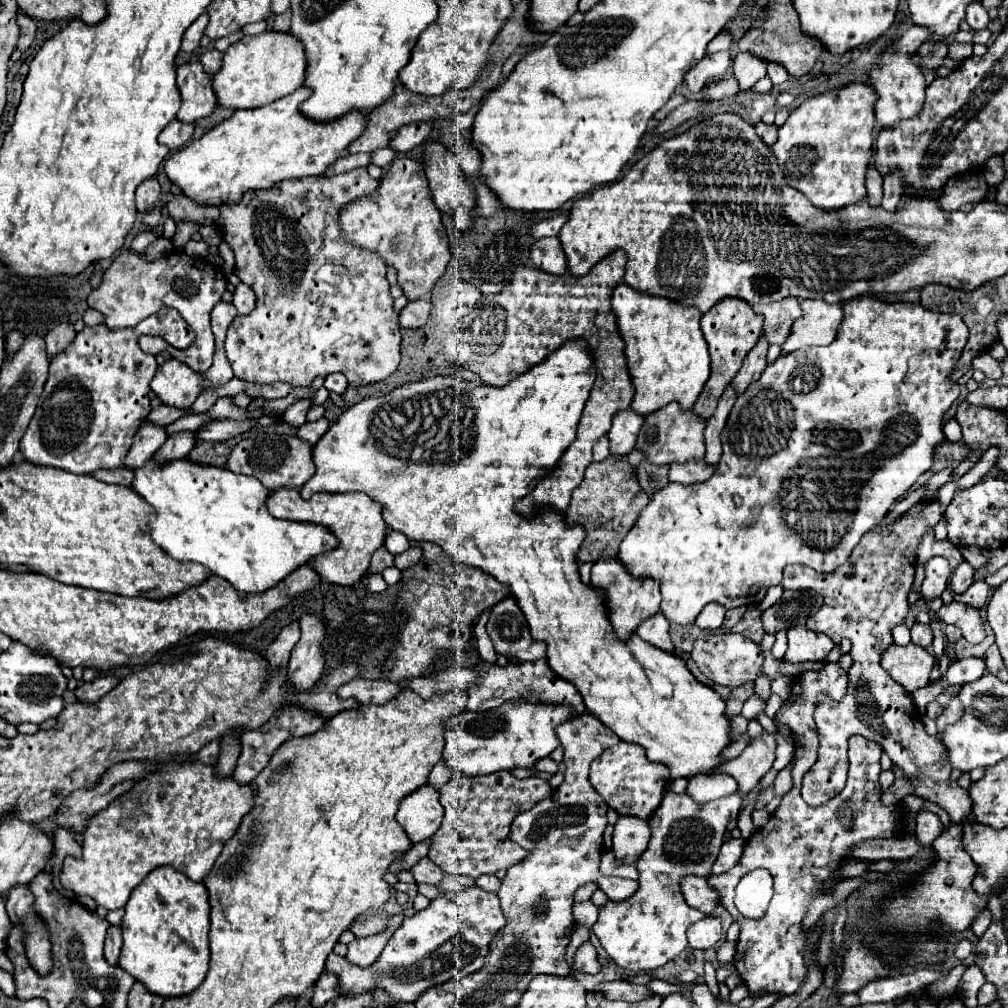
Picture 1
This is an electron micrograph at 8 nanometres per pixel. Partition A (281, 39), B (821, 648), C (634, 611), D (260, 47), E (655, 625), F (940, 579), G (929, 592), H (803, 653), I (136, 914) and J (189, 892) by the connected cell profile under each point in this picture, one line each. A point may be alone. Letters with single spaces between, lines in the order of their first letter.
A D
B H
C
E
F G
I J

